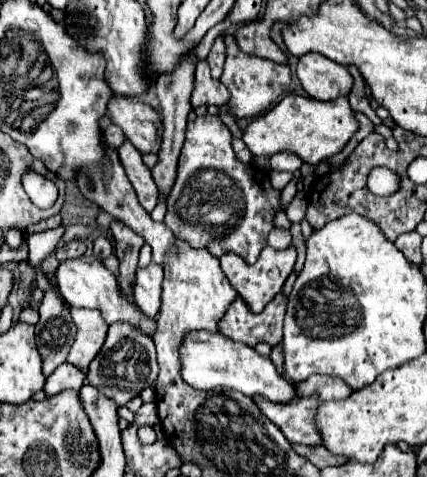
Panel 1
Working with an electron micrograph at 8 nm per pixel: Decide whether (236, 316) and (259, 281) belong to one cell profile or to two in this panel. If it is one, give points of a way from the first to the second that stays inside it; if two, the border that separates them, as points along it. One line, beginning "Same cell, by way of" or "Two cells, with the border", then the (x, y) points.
Two cells, with the border (238, 296), (241, 296), (246, 306), (253, 313), (257, 314), (261, 313), (265, 307), (268, 307), (268, 304), (281, 292)

